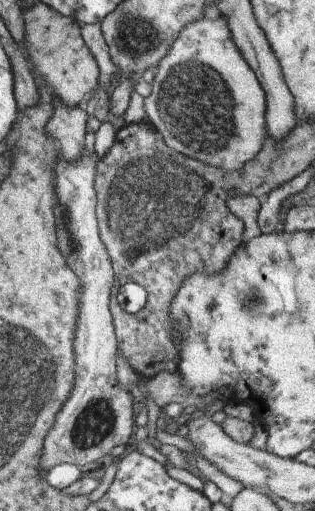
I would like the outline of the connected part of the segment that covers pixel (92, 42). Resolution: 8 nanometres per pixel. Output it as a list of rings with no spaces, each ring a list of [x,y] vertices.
[[[101,22],[86,24],[81,29],[82,37],[86,42],[86,47],[90,53],[94,53],[94,61],[97,61],[100,71],[99,89],[106,88],[110,85],[110,79],[113,74],[117,73],[116,65],[112,63],[108,44],[103,36]]]

